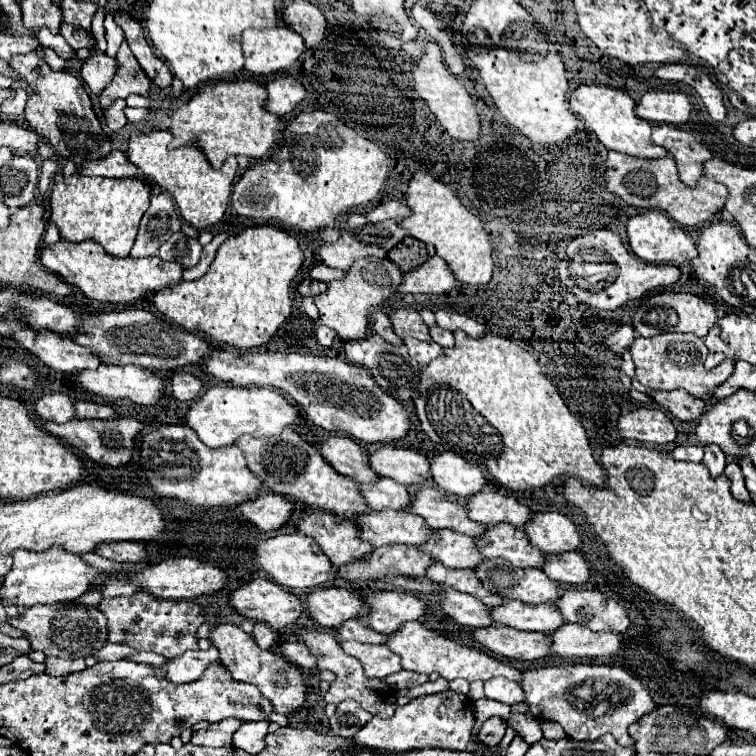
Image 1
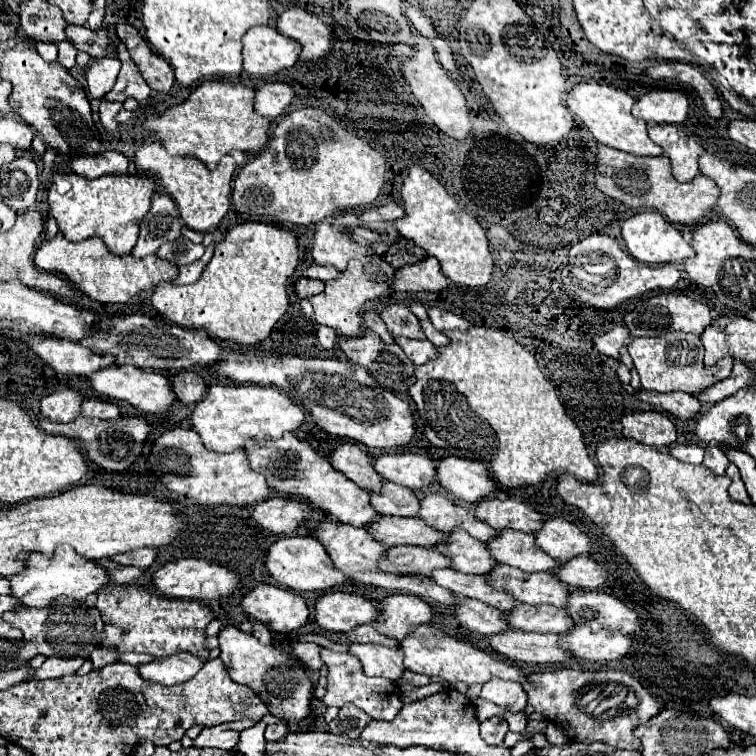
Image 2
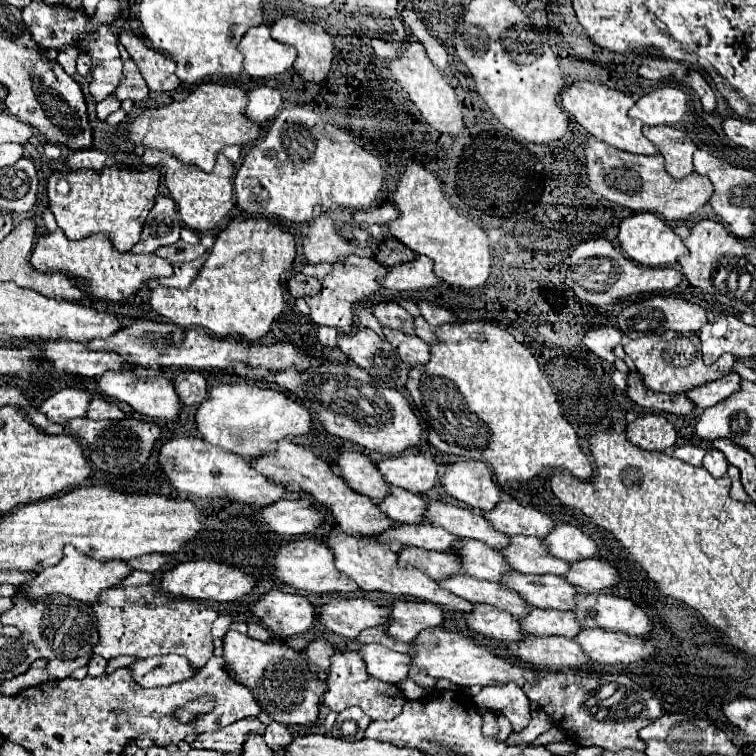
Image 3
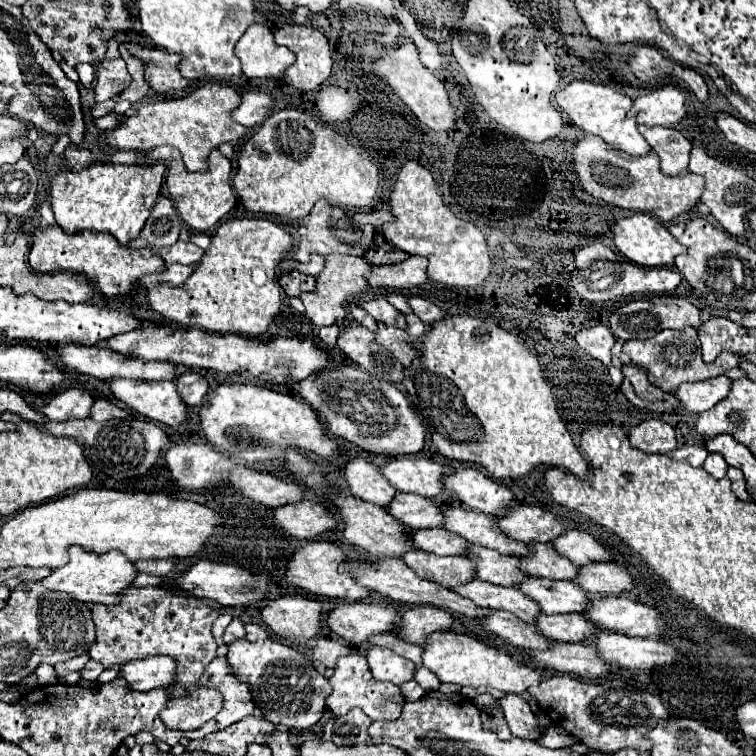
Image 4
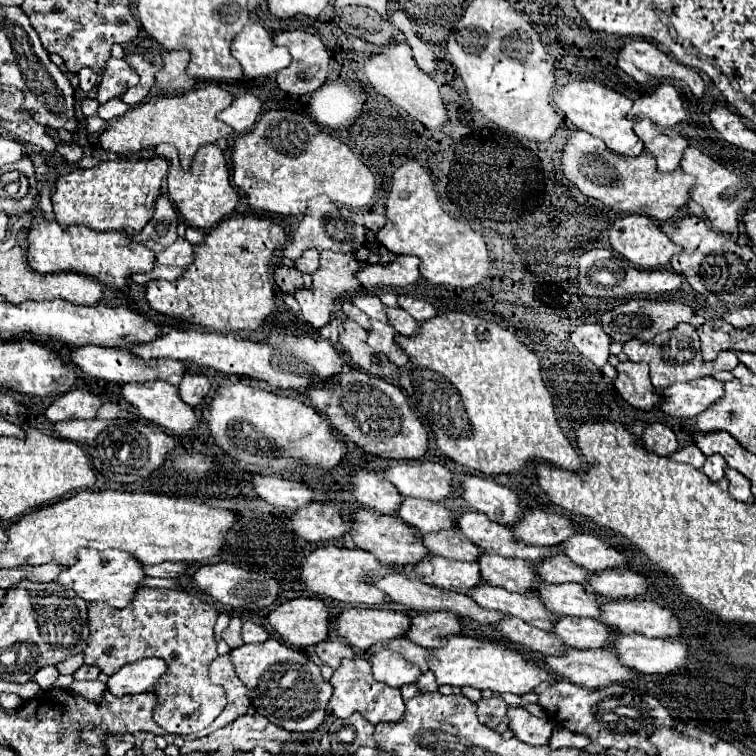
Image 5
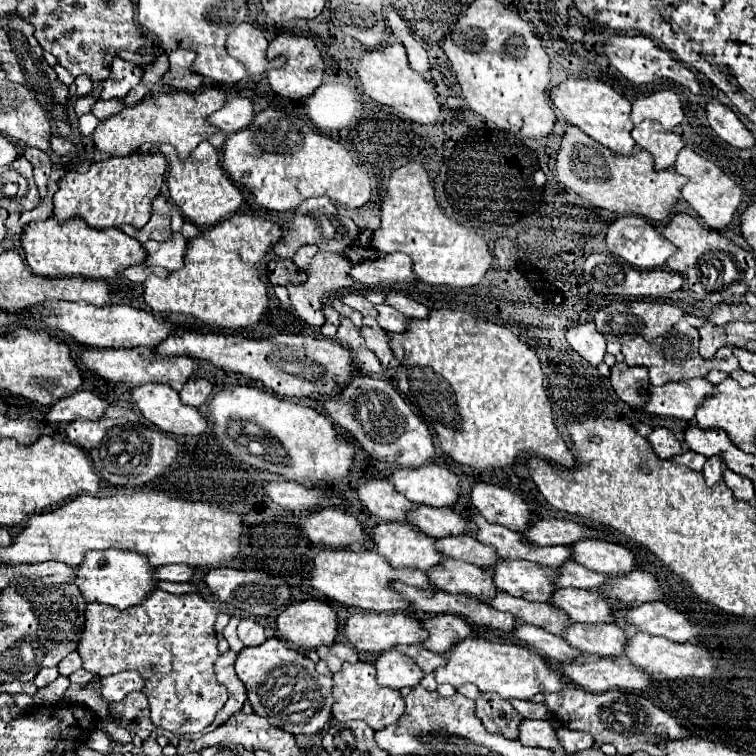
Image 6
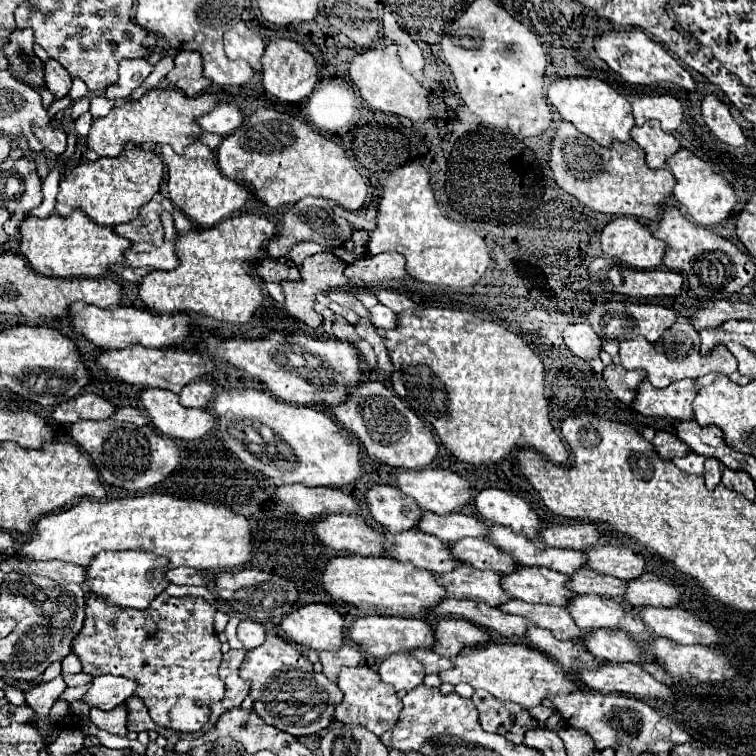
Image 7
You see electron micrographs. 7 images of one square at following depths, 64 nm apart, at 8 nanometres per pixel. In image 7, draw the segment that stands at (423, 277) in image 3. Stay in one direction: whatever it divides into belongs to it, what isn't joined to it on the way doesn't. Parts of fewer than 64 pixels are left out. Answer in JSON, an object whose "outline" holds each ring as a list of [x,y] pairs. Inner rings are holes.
{"outline":[[[398,252],[376,254],[346,266],[345,275],[354,282],[388,282],[406,276],[406,258]]]}

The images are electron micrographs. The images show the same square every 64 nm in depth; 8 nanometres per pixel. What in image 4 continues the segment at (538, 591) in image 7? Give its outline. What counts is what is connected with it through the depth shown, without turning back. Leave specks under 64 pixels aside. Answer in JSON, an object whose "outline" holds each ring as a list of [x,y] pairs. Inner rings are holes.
{"outline":[[[470,544],[468,556],[476,562],[476,578],[500,584],[500,586],[518,586],[526,574],[518,568],[518,558],[504,556],[496,550]]]}

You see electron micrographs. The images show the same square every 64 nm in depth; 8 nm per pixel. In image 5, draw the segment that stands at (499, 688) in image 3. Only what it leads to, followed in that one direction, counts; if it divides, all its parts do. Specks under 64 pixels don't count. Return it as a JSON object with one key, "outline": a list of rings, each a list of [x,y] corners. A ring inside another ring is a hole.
{"outline":[[[508,706],[508,726],[514,736],[528,744],[548,744],[550,732],[554,728],[550,718],[536,718],[522,706]]]}

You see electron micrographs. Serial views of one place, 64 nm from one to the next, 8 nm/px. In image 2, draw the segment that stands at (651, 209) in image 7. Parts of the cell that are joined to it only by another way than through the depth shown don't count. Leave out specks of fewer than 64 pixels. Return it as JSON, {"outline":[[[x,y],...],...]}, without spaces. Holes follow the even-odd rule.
{"outline":[[[598,146],[596,162],[596,186],[606,196],[620,200],[628,208],[654,208],[674,224],[694,226],[700,218],[710,214],[720,196],[720,188],[708,176],[698,176],[696,180],[682,184],[672,176],[672,164],[668,156],[660,158],[640,158],[608,146]]]}

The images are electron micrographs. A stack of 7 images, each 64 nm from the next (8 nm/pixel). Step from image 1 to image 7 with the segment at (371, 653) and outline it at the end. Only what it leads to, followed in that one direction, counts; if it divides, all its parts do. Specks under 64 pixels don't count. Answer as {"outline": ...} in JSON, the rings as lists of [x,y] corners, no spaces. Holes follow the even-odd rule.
{"outline":[[[402,652],[384,658],[378,668],[378,674],[382,682],[392,684],[396,690],[412,690],[422,684],[426,676],[422,664],[414,656]]]}

